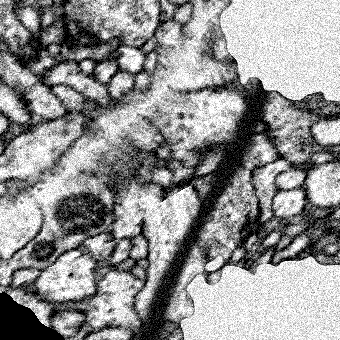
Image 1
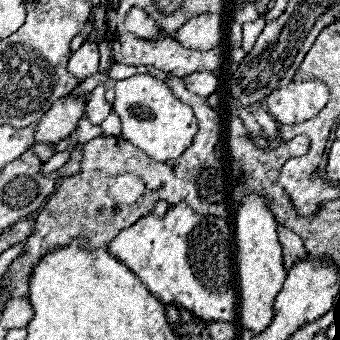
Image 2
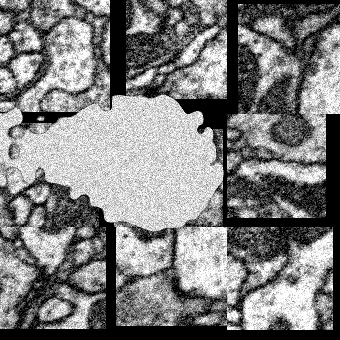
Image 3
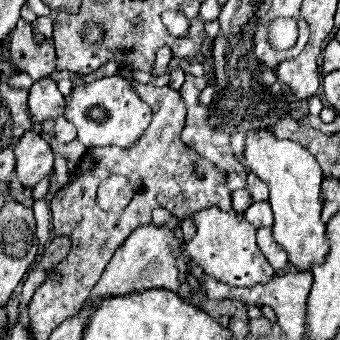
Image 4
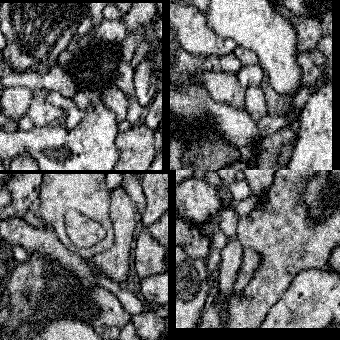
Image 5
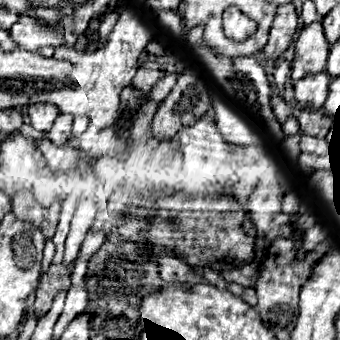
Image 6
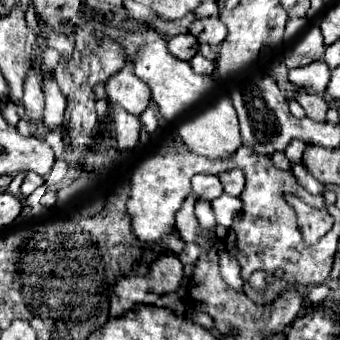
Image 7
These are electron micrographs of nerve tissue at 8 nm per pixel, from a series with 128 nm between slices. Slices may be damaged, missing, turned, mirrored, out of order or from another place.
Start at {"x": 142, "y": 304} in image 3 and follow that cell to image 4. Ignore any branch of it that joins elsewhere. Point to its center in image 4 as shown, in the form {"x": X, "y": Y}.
{"x": 165, "y": 176}

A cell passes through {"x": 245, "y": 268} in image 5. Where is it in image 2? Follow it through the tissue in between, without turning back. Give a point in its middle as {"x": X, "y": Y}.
{"x": 17, "y": 235}

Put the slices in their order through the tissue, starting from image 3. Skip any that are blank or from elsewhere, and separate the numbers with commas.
3, 2, 4, 5, 6, 7, 1

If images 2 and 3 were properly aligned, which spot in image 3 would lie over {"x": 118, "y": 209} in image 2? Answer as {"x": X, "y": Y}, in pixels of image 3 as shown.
{"x": 151, "y": 285}

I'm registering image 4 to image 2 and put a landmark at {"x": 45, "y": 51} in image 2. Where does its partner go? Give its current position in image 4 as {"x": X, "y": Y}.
{"x": 2, "y": 86}

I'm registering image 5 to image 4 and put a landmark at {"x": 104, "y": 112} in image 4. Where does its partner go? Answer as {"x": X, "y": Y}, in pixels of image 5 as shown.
{"x": 82, "y": 154}

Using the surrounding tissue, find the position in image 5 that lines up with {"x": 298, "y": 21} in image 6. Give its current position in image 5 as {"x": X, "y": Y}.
{"x": 134, "y": 229}

